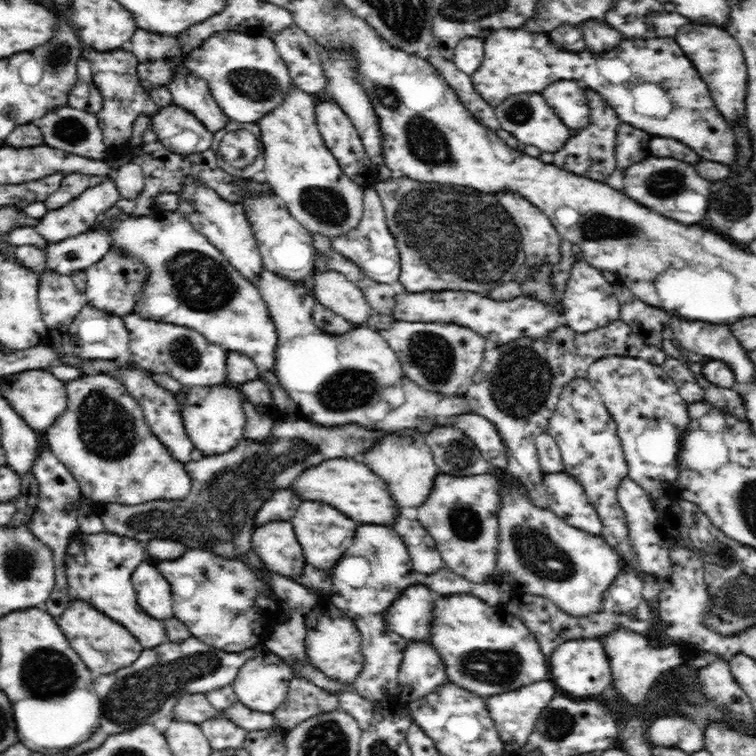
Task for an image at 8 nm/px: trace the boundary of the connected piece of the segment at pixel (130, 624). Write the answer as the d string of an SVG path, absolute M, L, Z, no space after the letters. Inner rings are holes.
M109 532L74 536L66 548L65 570L68 580L69 598L82 599L108 617L122 624L143 646L155 648L168 641L165 621L149 615L138 603L135 589L130 582L136 566L144 562L144 544L120 538Z

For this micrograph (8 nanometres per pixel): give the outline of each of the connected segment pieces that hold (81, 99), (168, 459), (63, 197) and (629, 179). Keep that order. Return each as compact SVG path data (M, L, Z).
M83 56L77 62L77 80L68 92L67 105L92 115L98 114L104 106L104 100L93 82L90 61Z
M84 374L67 382L68 408L50 429L46 430L46 440L54 456L66 465L80 484L86 499L100 502L118 502L128 506L152 500L180 500L191 491L191 482L186 464L175 459L150 430L144 411L126 387L108 374Z
M79 173L64 175L61 178L60 188L46 198L45 205L49 210L56 210L81 195L87 188L100 184L105 178L103 175L80 175Z
M648 157L641 162L629 166L624 180L624 193L632 200L640 202L666 218L678 220L682 224L696 224L704 220L710 204L710 181L696 174L694 166L674 158Z

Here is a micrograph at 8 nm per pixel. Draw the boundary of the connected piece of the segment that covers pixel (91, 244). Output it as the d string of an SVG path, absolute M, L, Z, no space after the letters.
M91 229L78 236L48 243L44 248L45 269L70 276L78 270L85 271L96 264L110 249L108 232Z

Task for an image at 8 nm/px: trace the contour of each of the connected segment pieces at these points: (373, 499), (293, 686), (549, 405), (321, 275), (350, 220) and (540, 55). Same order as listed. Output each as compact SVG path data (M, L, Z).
M332 458L314 468L307 468L306 472L297 476L295 480L296 482L292 482L289 488L295 491L300 499L328 502L330 506L336 506L340 512L348 514L348 518L352 520L364 524L390 526L394 518L400 516L400 508L392 500L386 482L378 474L374 474L368 466L352 458Z
M310 658L281 660L293 670L293 677L289 680L290 690L286 701L271 712L276 726L283 730L292 729L314 715L339 708L339 699L334 693L328 693L300 675L296 665L310 664Z
M620 319L587 333L578 333L565 325L538 341L520 338L504 345L490 344L484 353L483 365L476 371L465 394L470 402L470 412L495 423L507 445L507 466L503 472L524 485L533 503L548 507L548 494L542 484L545 472L538 460L536 440L547 432L549 418L563 387L574 378L587 378L591 364L605 356L631 355L662 366L667 358L666 351L667 348L646 344L629 324Z
M330 268L320 272L314 270L314 286L311 290L318 303L353 324L367 323L376 313L360 287Z
M295 87L280 108L257 123L265 157L261 178L287 207L289 214L309 232L328 238L342 237L361 224L367 186L345 175L327 148L318 130L315 120L317 105L311 95Z
M526 27L491 32L485 38L482 64L470 75L476 92L485 102L496 108L510 95L541 93L556 81L575 81L582 83L584 88L600 94L602 99L606 100L607 104L617 113L621 123L630 124L652 136L668 136L683 144L688 144L704 161L734 165L737 156L737 141L732 126L721 117L720 111L711 98L707 83L701 78L700 72L696 70L674 37L623 38L617 47L598 52L598 54L587 48L581 51L558 48L558 44L550 38L548 32L529 31Z

